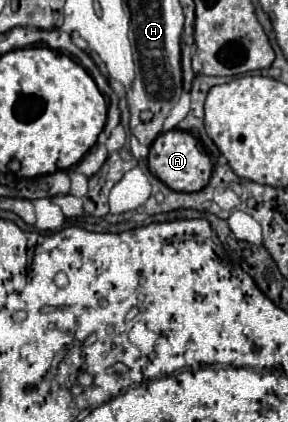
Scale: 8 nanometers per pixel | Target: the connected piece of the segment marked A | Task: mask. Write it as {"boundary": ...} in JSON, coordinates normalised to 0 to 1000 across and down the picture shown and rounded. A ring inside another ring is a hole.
{"boundary":[[[590,308],[563,313],[521,346],[514,365],[514,398],[521,408],[556,422],[590,450],[611,455],[694,455],[715,445],[729,412],[736,412],[736,379],[715,360],[688,351],[688,332],[639,308]]]}

